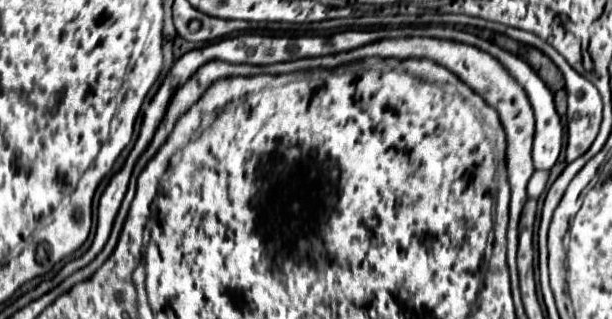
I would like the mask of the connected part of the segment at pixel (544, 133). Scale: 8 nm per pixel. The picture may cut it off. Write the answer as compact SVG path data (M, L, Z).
M448 25L448 27L414 27L410 29L410 35L422 35L422 37L440 37L440 39L454 39L454 41L460 41L460 43L470 43L478 49L484 49L486 53L490 53L492 57L496 57L508 71L512 71L514 79L524 87L530 103L532 103L532 109L534 109L534 115L536 115L536 135L534 135L534 149L532 149L532 157L534 157L534 169L542 169L542 171L550 171L556 161L558 161L558 155L562 151L562 123L560 123L560 115L556 113L556 107L554 107L554 97L550 93L550 89L546 87L546 83L538 77L538 73L526 63L522 61L520 57L500 49L498 45L490 43L490 41L484 41L476 35L470 35L470 33L464 33L464 31L456 31L456 29L450 29L450 27L456 27L456 29L474 29L472 25Z

